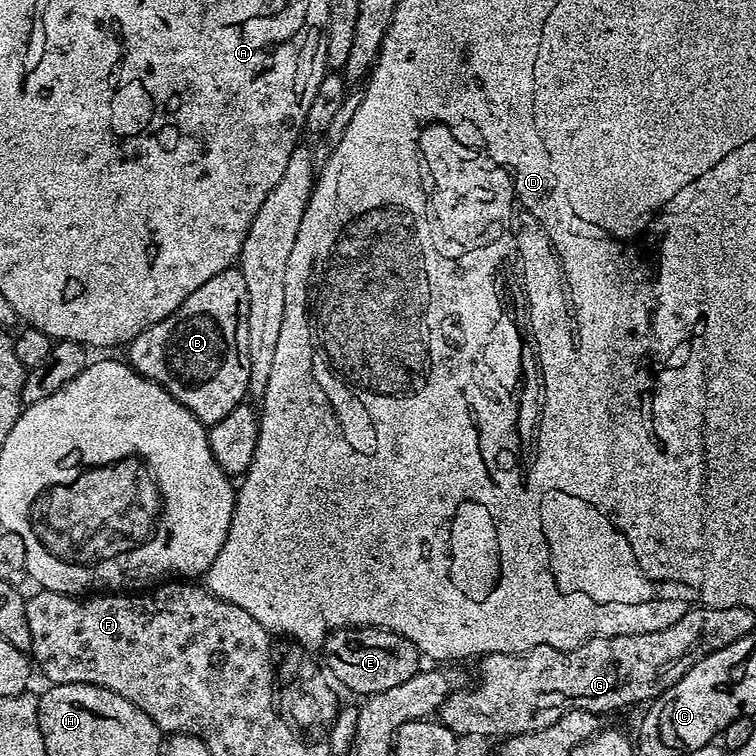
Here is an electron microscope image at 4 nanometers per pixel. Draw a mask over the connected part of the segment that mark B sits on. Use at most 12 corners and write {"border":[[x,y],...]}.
{"border":[[233,266],[127,345],[206,426],[245,403],[246,278]]}

